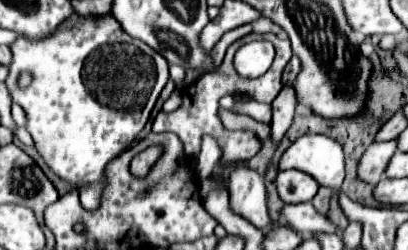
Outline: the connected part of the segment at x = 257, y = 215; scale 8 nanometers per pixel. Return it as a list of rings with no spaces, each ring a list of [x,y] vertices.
[[[235,166],[227,186],[229,204],[235,214],[241,214],[241,218],[247,218],[257,228],[269,228],[273,224],[265,206],[265,184],[255,170]]]

